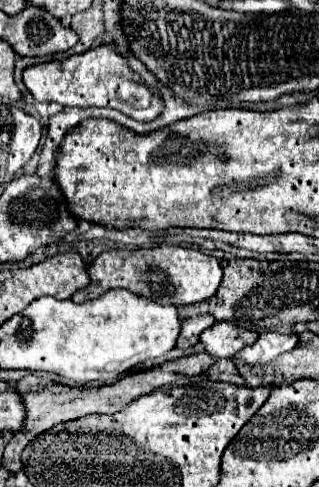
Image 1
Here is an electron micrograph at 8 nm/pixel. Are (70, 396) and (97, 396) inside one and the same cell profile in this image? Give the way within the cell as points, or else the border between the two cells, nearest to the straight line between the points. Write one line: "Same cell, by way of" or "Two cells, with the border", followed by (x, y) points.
Same cell, by way of (83, 395)

